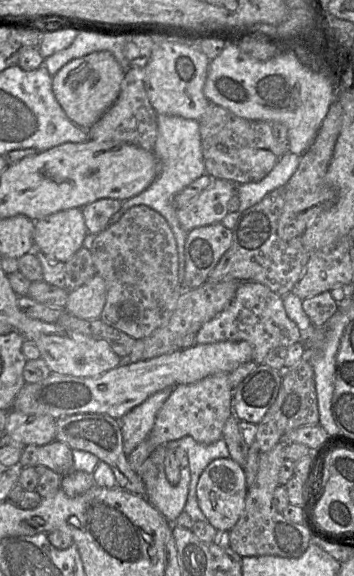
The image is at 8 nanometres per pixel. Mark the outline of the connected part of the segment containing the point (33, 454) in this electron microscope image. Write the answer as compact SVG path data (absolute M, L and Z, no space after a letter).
M54 440L43 445L26 445L20 457L20 467L45 466L61 477L73 471L72 449L63 442Z

